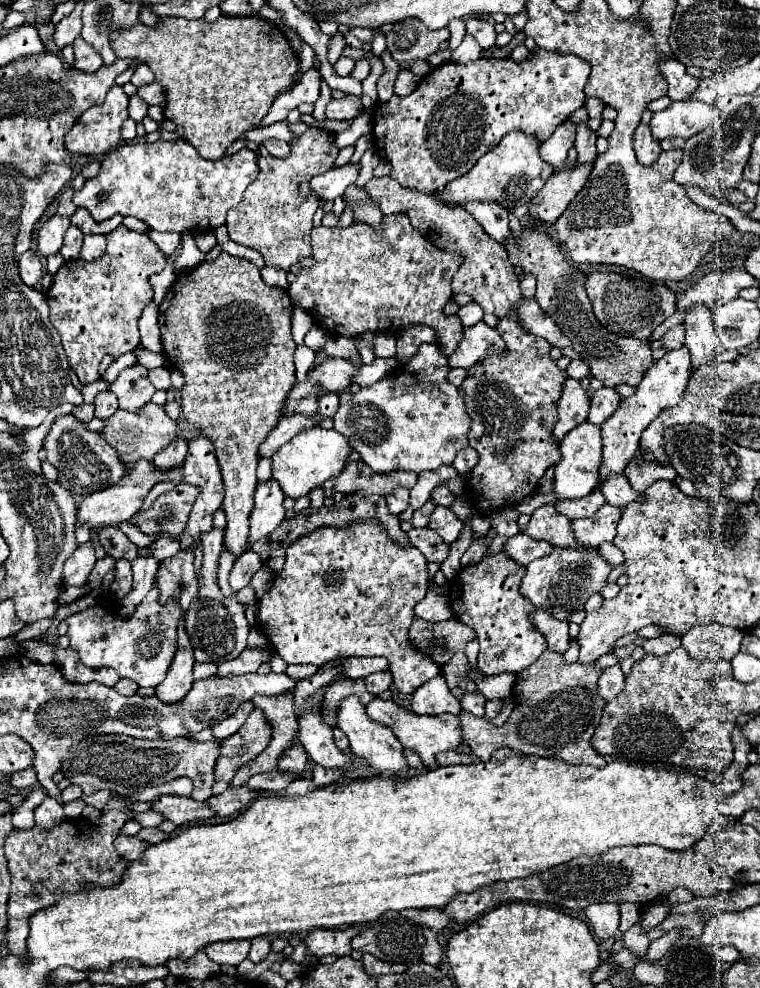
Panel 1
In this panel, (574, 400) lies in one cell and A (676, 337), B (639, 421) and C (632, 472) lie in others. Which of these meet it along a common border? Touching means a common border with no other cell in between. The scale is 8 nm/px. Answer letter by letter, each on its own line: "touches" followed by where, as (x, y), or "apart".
A: apart
B: apart
C: apart

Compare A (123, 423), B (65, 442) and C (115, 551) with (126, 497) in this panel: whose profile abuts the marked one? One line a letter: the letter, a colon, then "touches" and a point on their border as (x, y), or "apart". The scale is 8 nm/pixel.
A: touches (141, 459)
B: touches (107, 486)
C: touches (107, 526)

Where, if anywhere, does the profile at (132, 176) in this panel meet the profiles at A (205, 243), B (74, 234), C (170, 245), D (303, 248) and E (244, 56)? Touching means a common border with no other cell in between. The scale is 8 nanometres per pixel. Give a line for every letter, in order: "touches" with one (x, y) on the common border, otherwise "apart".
A: touches (203, 231)
B: apart
C: touches (165, 231)
D: touches (245, 190)
E: touches (198, 152)

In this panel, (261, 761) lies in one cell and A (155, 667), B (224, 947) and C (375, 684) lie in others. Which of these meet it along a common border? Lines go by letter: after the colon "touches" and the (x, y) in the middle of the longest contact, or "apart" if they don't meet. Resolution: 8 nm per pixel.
A: apart
B: apart
C: apart

